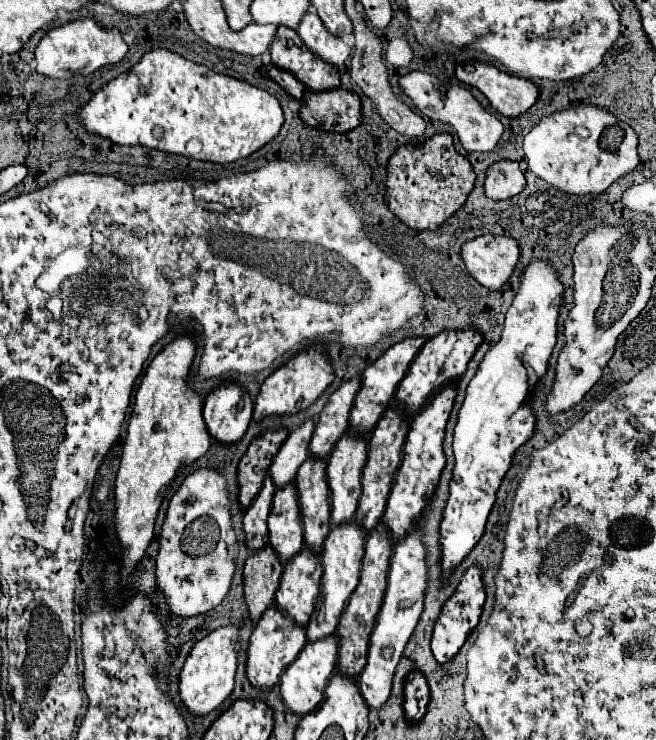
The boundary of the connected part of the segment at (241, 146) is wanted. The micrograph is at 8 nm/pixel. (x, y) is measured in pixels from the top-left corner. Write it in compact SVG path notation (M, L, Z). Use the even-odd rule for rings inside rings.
M162 48L144 54L142 60L134 68L110 80L102 90L98 90L92 96L92 100L80 110L78 118L80 118L80 124L88 132L96 132L116 144L126 144L126 146L140 144L140 146L156 148L162 152L172 152L172 154L180 154L180 156L188 156L196 160L208 160L216 164L226 164L226 162L234 162L234 160L250 156L252 152L268 144L272 138L276 138L284 124L280 102L266 90L250 86L244 80L216 74L208 70L206 66L190 62ZM154 126L164 128L162 140L156 140L152 136ZM188 142L196 142L198 146L190 148L188 152L186 148Z

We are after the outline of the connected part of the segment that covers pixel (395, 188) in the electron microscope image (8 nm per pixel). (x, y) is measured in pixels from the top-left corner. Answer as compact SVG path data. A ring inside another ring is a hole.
M436 134L420 144L400 146L388 160L386 202L388 208L410 228L438 228L472 192L476 174L470 162L456 152L450 134Z

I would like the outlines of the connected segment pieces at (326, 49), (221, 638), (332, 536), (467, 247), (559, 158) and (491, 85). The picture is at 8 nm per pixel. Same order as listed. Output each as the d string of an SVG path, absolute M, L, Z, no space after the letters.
M308 12L300 26L298 26L298 36L302 38L302 42L322 60L326 60L332 66L344 66L344 62L350 58L350 48L338 38L332 36L324 24L320 22L320 18L314 12Z
M222 626L210 632L200 642L196 642L180 672L180 696L192 714L204 716L216 710L230 696L238 666L238 650L240 650L238 626Z
M344 522L338 524L330 530L328 538L324 540L324 552L322 552L322 564L324 564L324 574L322 574L322 592L320 600L316 604L314 614L310 616L310 622L306 626L308 640L320 640L324 636L330 636L338 628L338 620L344 612L344 606L348 604L350 594L358 586L360 578L360 564L364 556L364 542L366 542L366 532L356 524L356 522Z
M484 234L466 242L460 256L474 280L490 290L500 290L520 258L520 248L508 236Z
M580 104L542 118L526 136L524 152L530 170L568 194L600 194L638 166L638 134L612 112Z
M484 62L460 64L456 68L456 78L478 88L488 98L490 106L506 118L524 114L538 100L538 88L534 82L504 74Z

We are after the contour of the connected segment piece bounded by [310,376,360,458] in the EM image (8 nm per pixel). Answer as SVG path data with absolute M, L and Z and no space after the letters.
M360 376L342 382L342 386L330 396L328 404L320 412L316 430L310 440L310 454L316 458L328 458L340 434L350 426L350 408L354 406L356 392L360 390Z

